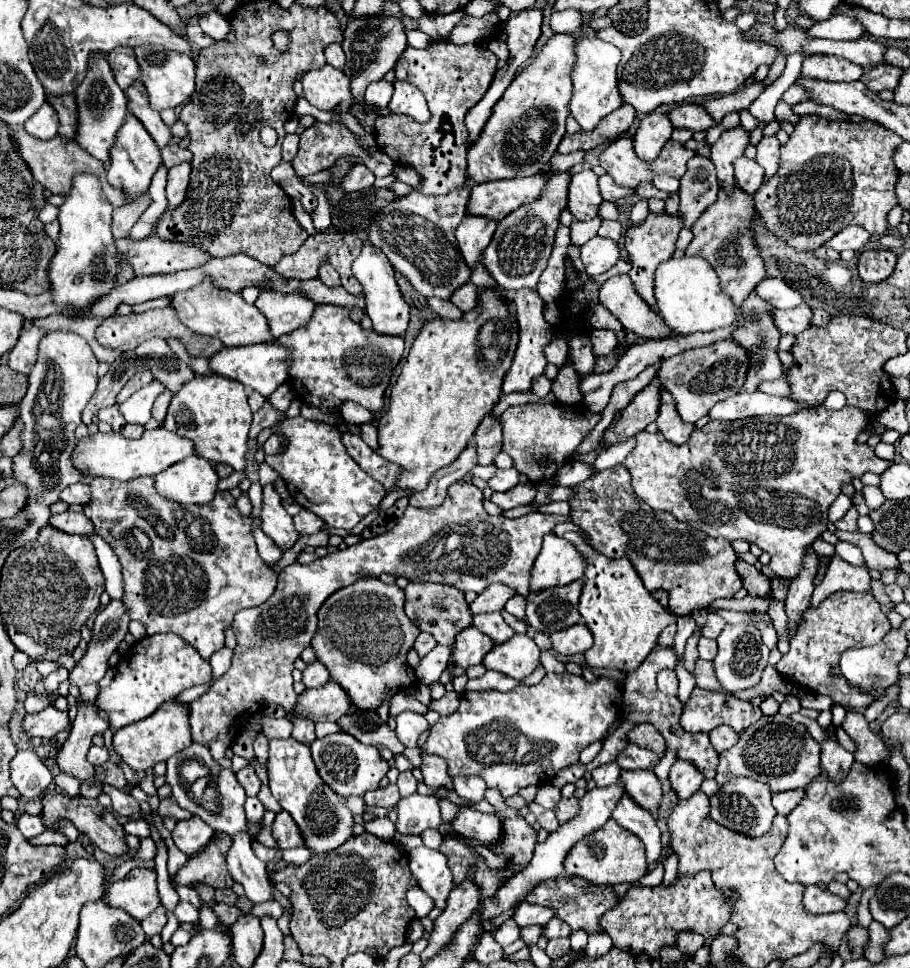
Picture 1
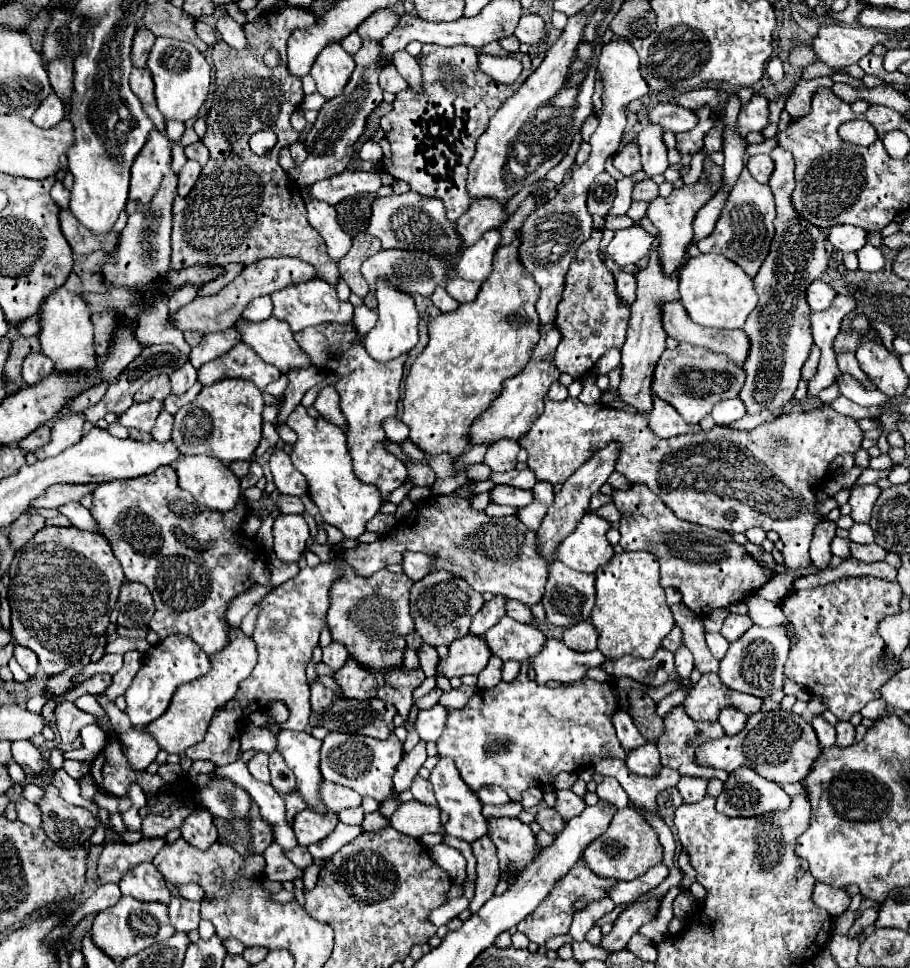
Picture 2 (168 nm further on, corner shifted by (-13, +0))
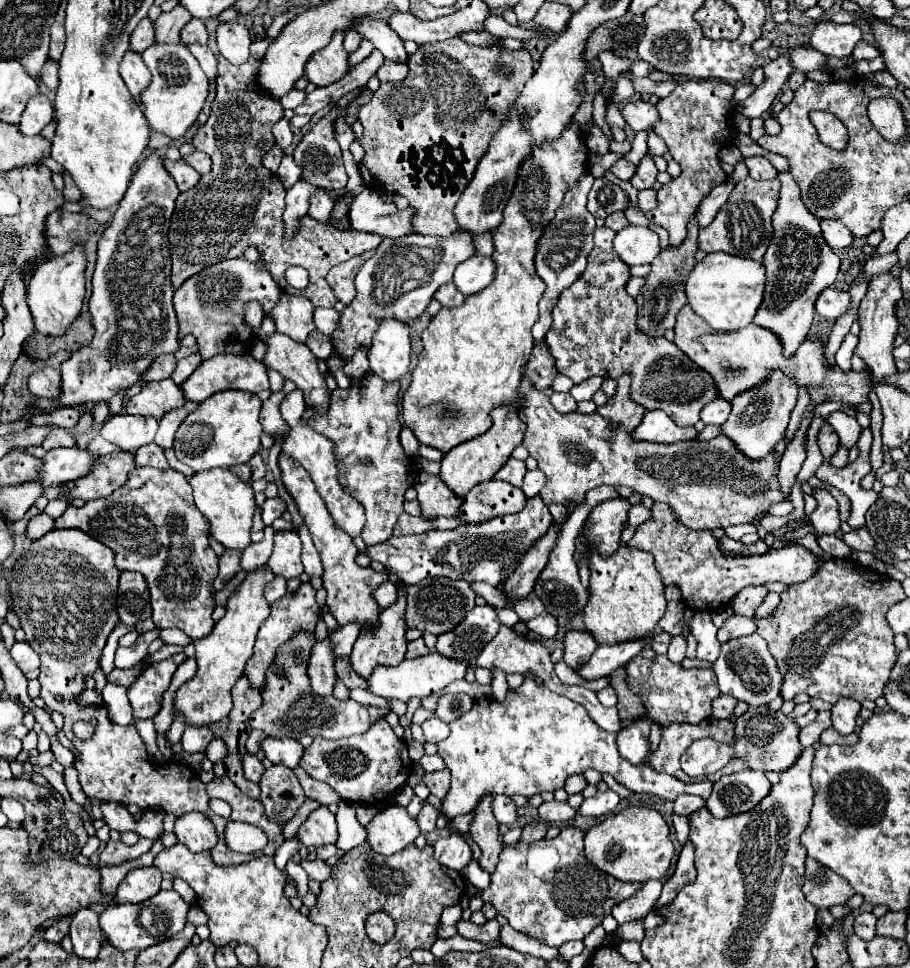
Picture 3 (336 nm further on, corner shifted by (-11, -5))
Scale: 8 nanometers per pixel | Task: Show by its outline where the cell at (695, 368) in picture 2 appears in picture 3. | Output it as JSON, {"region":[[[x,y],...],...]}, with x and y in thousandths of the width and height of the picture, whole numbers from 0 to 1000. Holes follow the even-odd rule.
{"region":[[[667,235],[654,237],[654,255],[647,263],[645,278],[623,301],[616,303],[614,313],[608,319],[608,336],[599,346],[599,354],[605,367],[610,369],[612,383],[630,392],[630,396],[638,396],[647,389],[663,389],[678,394],[682,387],[691,387],[693,389],[691,410],[696,410],[700,418],[709,420],[711,425],[718,423],[731,425],[746,441],[764,439],[768,435],[770,423],[788,410],[784,392],[770,379],[762,377],[762,373],[742,354],[733,352],[731,348],[713,348],[700,340],[700,313],[687,301],[687,294],[693,286],[691,274],[687,274],[682,265],[678,265],[674,257],[674,247],[676,247],[674,237]]]}

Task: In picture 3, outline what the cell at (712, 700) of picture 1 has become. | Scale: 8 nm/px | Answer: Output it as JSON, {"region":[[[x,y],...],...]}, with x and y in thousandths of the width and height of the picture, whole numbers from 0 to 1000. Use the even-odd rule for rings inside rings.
{"region":[[[713,666],[689,687],[689,708],[707,724],[709,741],[729,753],[740,747],[768,747],[781,741],[781,724],[790,718],[784,691],[751,691],[731,677],[718,675]]]}

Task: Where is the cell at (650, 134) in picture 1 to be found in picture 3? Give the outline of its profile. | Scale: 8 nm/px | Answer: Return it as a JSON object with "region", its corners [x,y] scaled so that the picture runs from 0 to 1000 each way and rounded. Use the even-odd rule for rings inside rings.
{"region":[[[707,162],[702,173],[700,173],[700,179],[693,183],[693,191],[704,197],[704,195],[713,195],[718,193],[720,189],[720,183],[722,183],[722,173],[720,168],[713,164],[713,162]]]}

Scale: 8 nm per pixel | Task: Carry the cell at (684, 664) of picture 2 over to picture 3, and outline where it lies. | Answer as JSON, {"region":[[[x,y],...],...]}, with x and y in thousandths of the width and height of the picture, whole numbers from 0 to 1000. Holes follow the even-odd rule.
{"region":[[[740,658],[740,662],[735,664],[733,679],[735,679],[740,685],[748,685],[748,683],[753,681],[753,670],[755,670],[753,658]]]}

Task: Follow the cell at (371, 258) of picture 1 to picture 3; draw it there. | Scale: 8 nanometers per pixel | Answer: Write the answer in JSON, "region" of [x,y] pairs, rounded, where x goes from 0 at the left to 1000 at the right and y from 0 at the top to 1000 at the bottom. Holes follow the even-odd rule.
{"region":[[[421,330],[405,361],[405,379],[421,394],[438,394],[449,381],[452,365],[449,336],[436,330]]]}

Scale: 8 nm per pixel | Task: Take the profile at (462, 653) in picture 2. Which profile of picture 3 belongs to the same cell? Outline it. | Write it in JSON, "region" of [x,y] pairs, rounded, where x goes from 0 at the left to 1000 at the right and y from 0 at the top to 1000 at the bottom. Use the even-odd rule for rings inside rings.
{"region":[[[471,675],[471,677],[458,679],[458,681],[441,683],[441,687],[436,687],[436,689],[416,687],[414,691],[410,691],[408,699],[401,701],[401,706],[403,706],[403,712],[410,718],[419,718],[419,720],[425,720],[425,722],[441,722],[441,724],[447,726],[454,720],[465,722],[465,720],[471,720],[474,716],[487,714],[496,704],[509,701],[513,691],[515,691],[515,685],[498,683],[493,679],[487,679],[487,677],[480,677],[480,675]]]}

